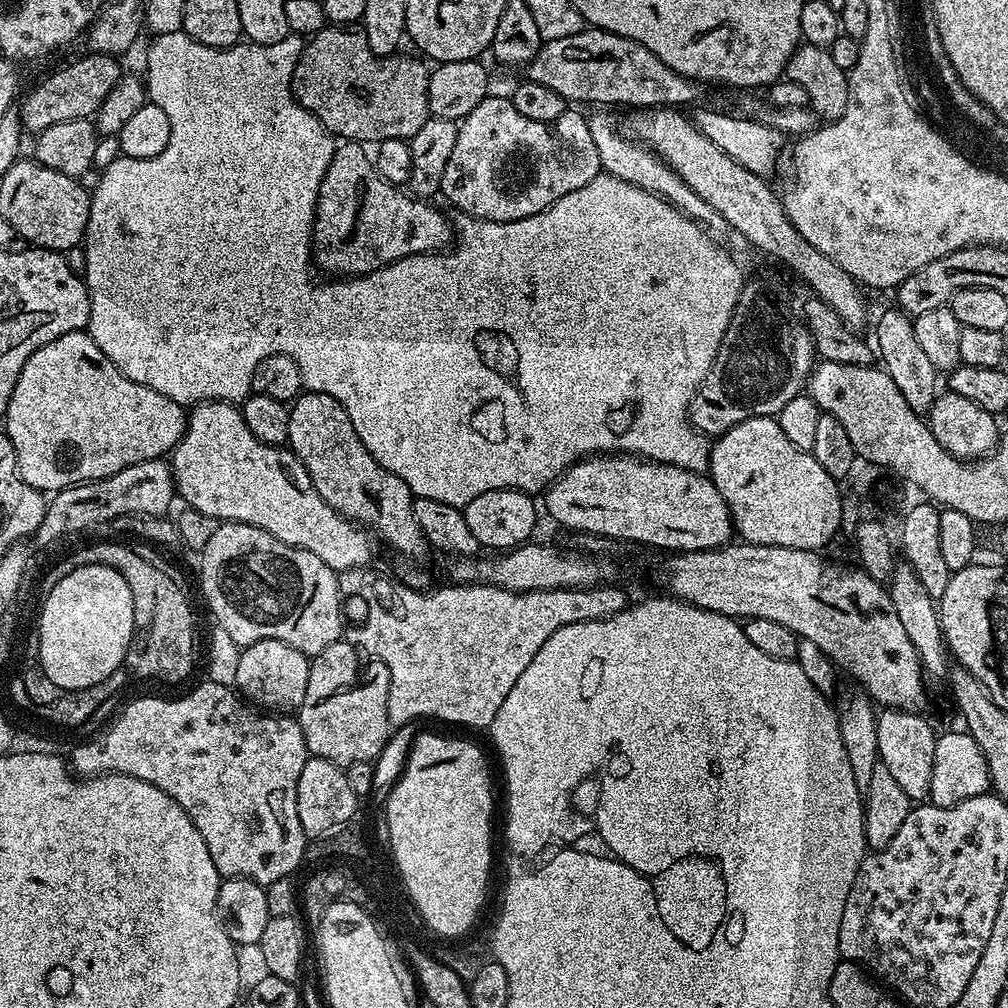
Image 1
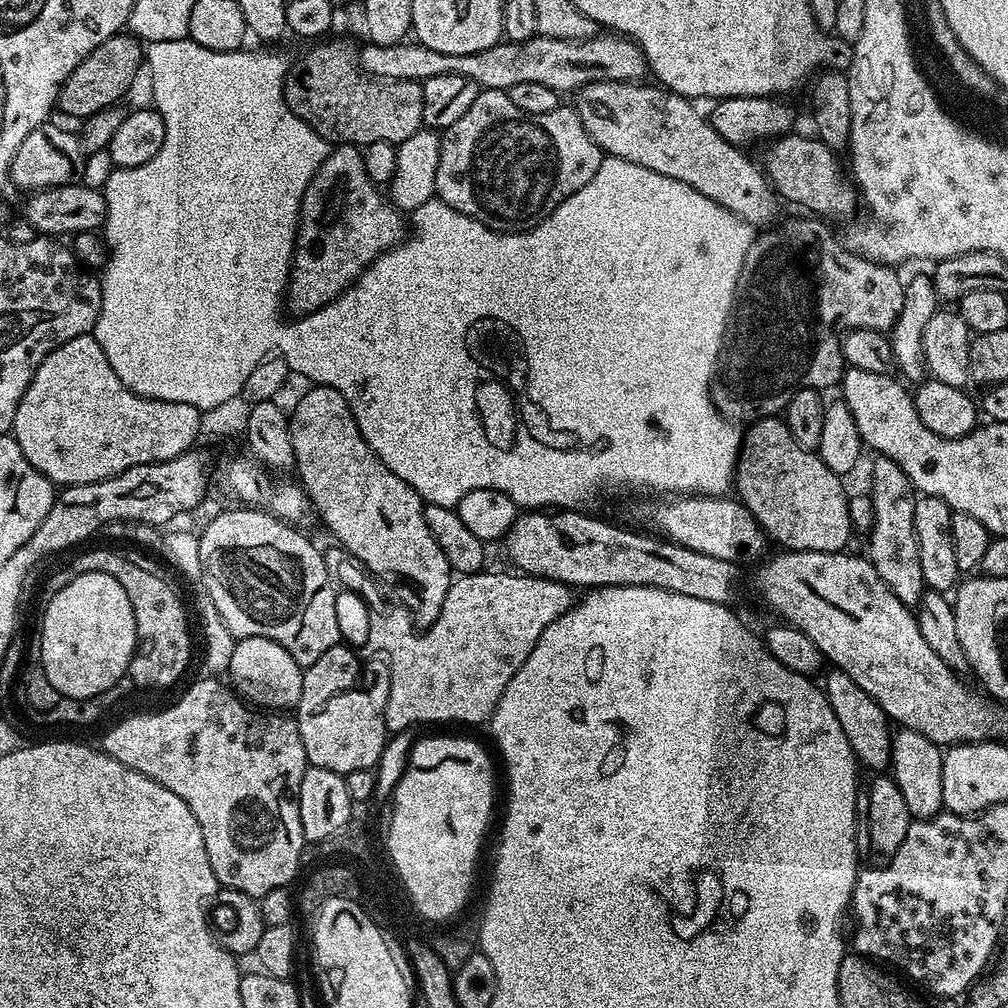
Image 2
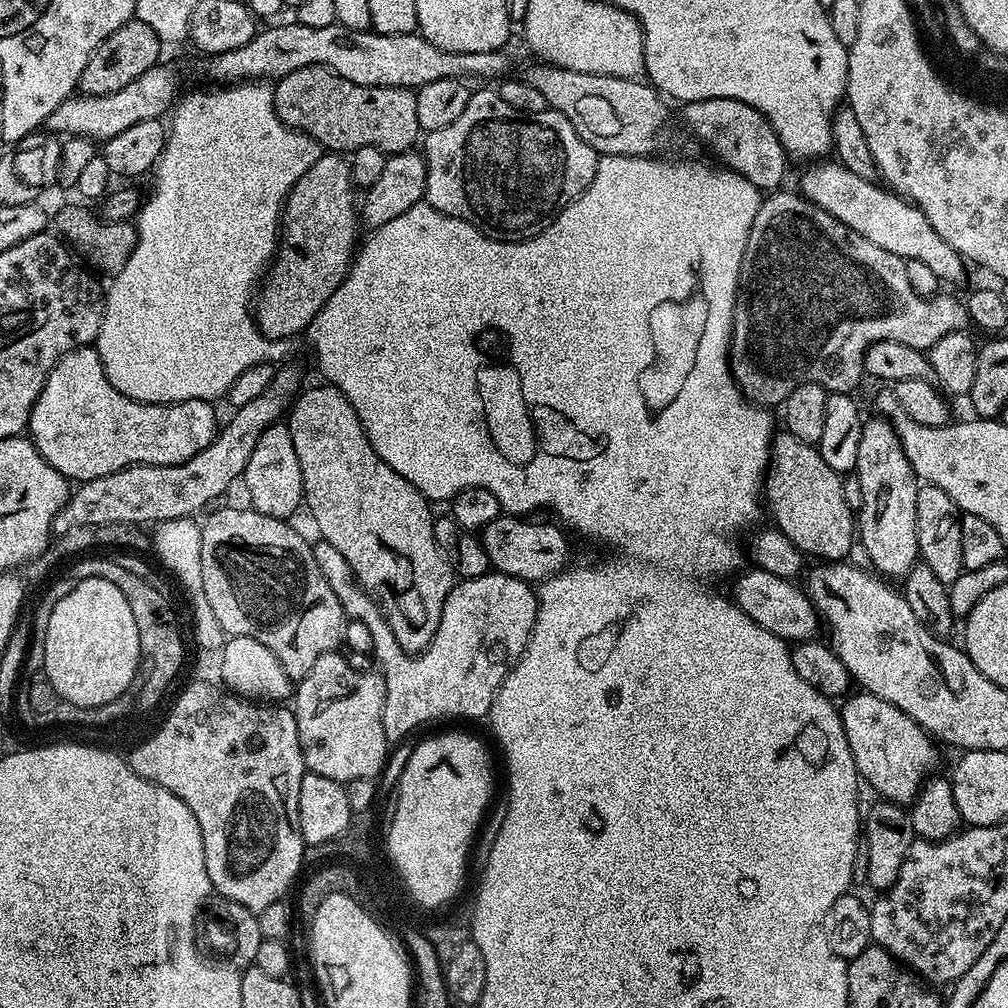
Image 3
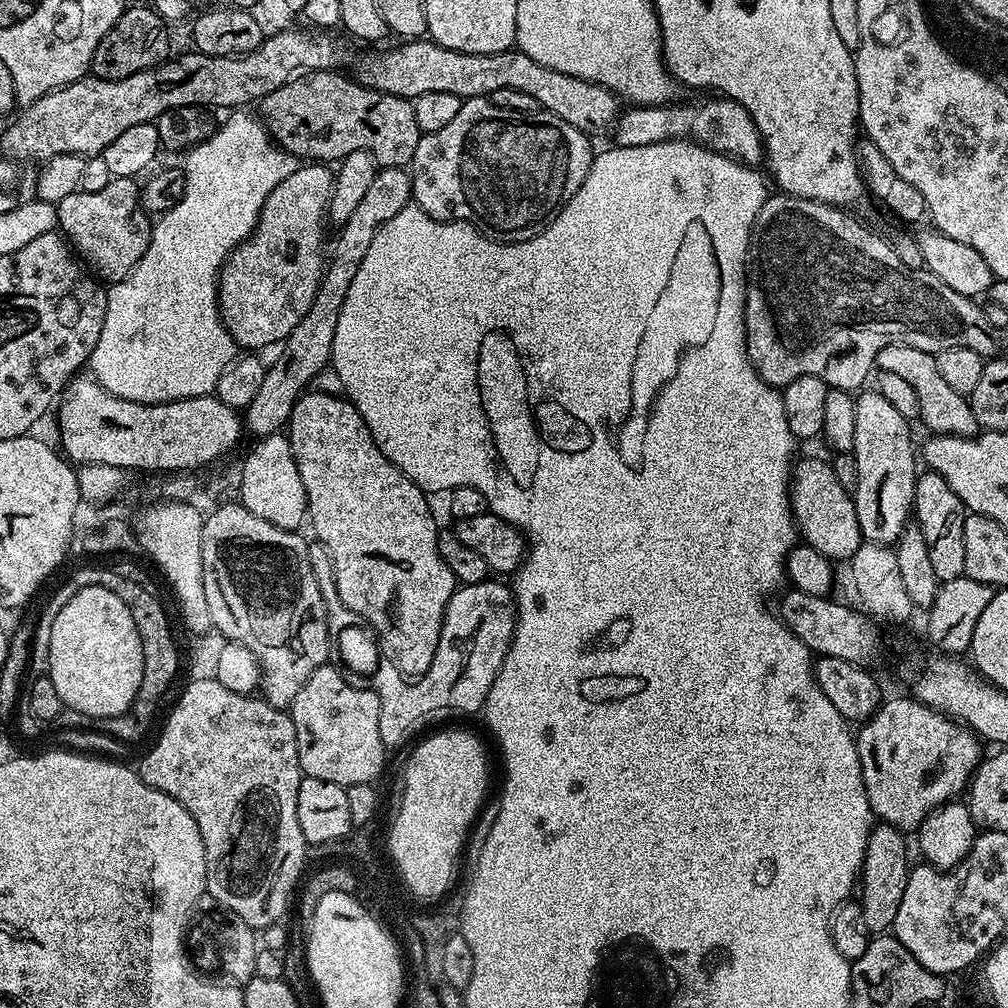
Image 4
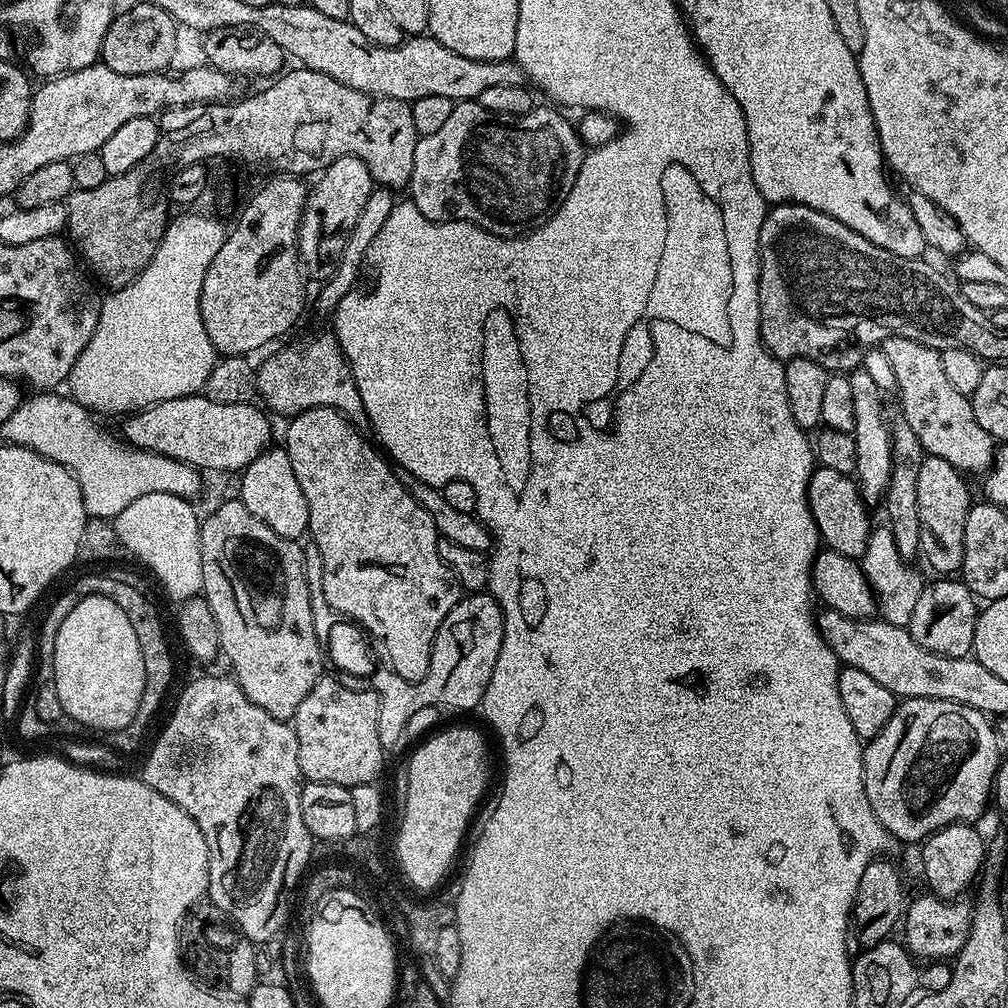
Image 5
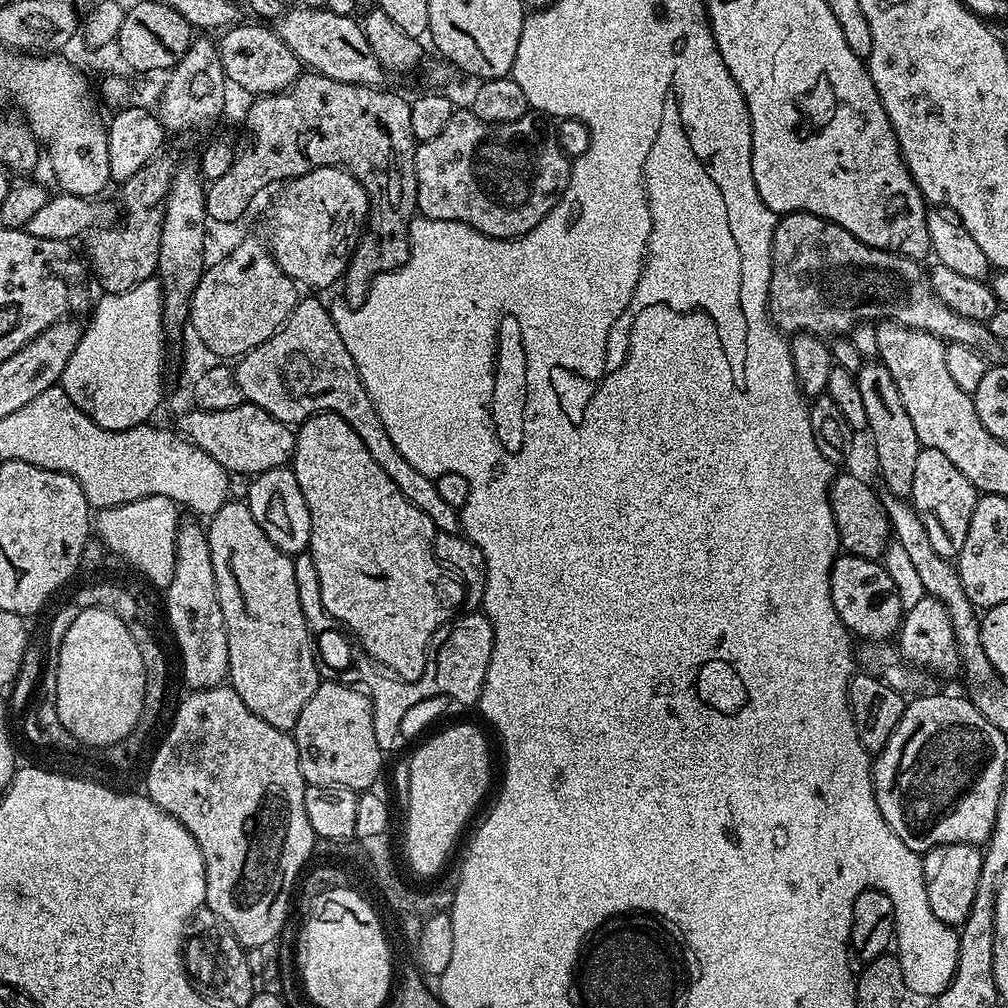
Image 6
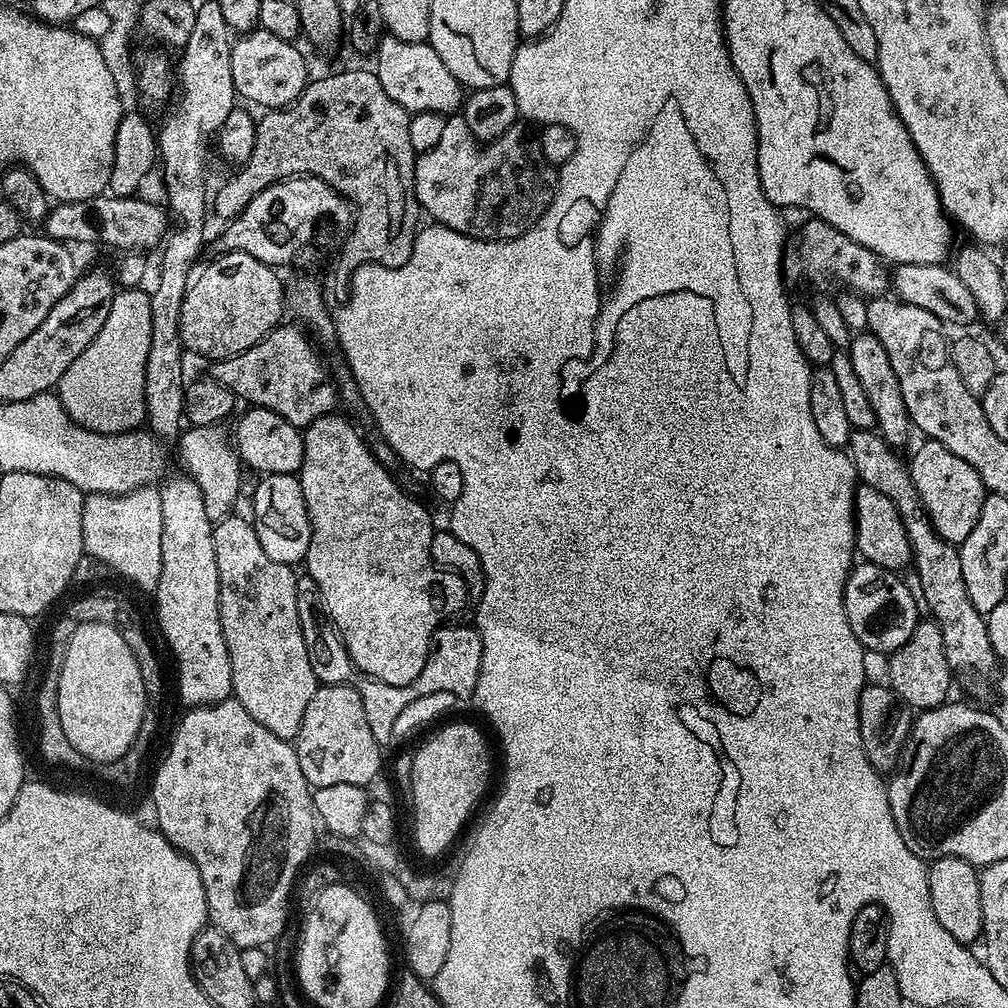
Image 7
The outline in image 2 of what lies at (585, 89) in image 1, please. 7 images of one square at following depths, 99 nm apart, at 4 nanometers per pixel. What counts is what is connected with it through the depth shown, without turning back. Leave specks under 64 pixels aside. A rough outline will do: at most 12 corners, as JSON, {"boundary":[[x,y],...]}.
{"boundary":[[619,34],[534,35],[474,54],[365,43],[378,80],[438,74],[507,92],[539,82],[575,94],[640,82],[644,51]]}

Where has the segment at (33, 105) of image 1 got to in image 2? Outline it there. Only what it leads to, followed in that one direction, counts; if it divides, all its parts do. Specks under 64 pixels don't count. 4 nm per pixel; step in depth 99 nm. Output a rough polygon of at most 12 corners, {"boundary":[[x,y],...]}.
{"boundary":[[132,34],[102,42],[66,78],[59,111],[121,103],[142,72]]}

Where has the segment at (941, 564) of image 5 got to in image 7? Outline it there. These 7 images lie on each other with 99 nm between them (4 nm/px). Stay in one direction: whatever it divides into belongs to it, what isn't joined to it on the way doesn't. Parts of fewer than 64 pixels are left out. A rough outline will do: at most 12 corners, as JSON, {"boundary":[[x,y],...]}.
{"boundary":[[919,442],[908,473],[936,533],[959,546],[986,495],[970,462]]}

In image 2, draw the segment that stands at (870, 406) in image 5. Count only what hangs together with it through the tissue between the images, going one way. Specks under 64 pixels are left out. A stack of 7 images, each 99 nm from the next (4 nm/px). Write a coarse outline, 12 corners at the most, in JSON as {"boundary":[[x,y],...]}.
{"boundary":[[873,459],[867,559],[915,609],[926,590],[914,534],[917,491]]}

